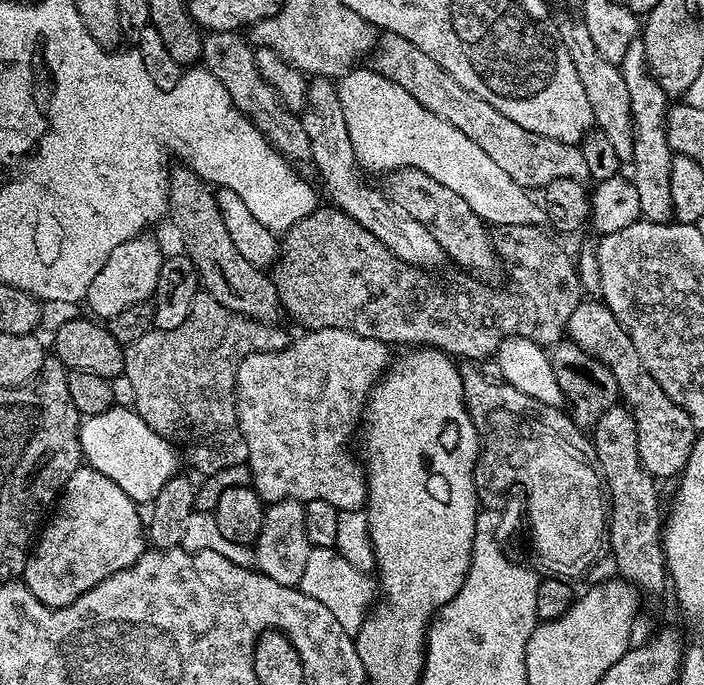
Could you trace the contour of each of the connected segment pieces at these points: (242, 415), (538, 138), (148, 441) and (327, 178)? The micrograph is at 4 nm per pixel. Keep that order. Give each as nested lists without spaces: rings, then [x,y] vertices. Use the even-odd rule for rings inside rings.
[[[318,329],[302,335],[277,352],[250,354],[238,366],[236,413],[248,451],[251,487],[268,504],[279,500],[321,500],[340,512],[361,510],[368,498],[368,482],[363,463],[348,449],[348,439],[353,439],[357,431],[373,386],[389,367],[389,345],[362,338],[362,334],[350,330]]]
[[[383,31],[377,39],[373,58],[372,66],[376,72],[382,73],[387,80],[394,81],[406,90],[424,109],[462,131],[466,138],[470,138],[475,145],[481,147],[506,174],[509,174],[511,180],[520,188],[542,190],[557,178],[574,178],[575,181],[584,183],[591,179],[586,158],[583,157],[579,145],[558,142],[557,139],[536,134],[506,118],[490,103],[483,102],[482,98],[470,94],[464,86],[459,86],[442,66],[438,66],[434,58],[423,53],[409,39]]]
[[[113,406],[102,414],[87,417],[80,425],[80,451],[87,467],[98,470],[106,474],[106,478],[118,482],[118,486],[122,486],[122,490],[126,490],[128,497],[137,504],[146,504],[155,500],[162,486],[166,486],[166,482],[170,482],[170,478],[178,472],[177,449],[170,441],[162,439],[154,430],[150,430],[150,426],[146,426],[143,418],[131,407]]]
[[[313,76],[308,80],[306,104],[303,112],[299,113],[299,117],[310,140],[312,156],[310,164],[316,167],[316,172],[320,175],[320,180],[324,183],[329,198],[332,199],[329,201],[350,218],[354,218],[354,222],[358,222],[358,226],[370,230],[370,234],[374,234],[374,238],[378,238],[378,242],[382,242],[382,246],[386,246],[386,250],[390,250],[390,254],[394,254],[403,264],[410,264],[413,268],[421,270],[432,270],[428,268],[434,267],[435,264],[445,263],[446,257],[443,250],[438,246],[438,242],[434,242],[434,234],[430,234],[430,230],[426,230],[426,226],[422,226],[422,222],[414,222],[414,218],[410,218],[410,214],[406,214],[406,210],[402,210],[394,201],[388,199],[379,187],[367,188],[364,185],[364,180],[360,177],[362,168],[354,154],[350,134],[346,131],[346,118],[342,115],[342,102],[336,93],[336,84],[329,77]]]

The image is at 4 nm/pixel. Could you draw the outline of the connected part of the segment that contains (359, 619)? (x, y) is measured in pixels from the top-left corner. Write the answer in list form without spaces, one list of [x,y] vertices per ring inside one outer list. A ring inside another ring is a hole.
[[[309,547],[306,567],[298,587],[310,598],[314,598],[314,602],[326,606],[326,610],[334,614],[338,626],[342,626],[342,630],[349,634],[359,630],[378,596],[373,577],[362,570],[354,570],[354,566],[339,556],[335,548]]]

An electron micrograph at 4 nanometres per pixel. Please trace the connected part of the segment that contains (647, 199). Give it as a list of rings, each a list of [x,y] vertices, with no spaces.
[[[637,38],[626,50],[619,62],[619,70],[626,82],[626,91],[630,94],[630,114],[632,115],[632,159],[630,167],[636,171],[634,183],[638,190],[640,215],[643,219],[664,222],[673,215],[672,199],[670,198],[670,166],[673,150],[668,144],[664,118],[669,107],[670,98],[665,95],[660,83],[648,70],[644,41]]]

